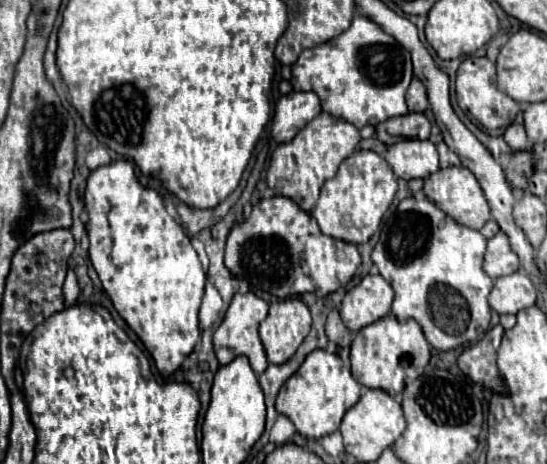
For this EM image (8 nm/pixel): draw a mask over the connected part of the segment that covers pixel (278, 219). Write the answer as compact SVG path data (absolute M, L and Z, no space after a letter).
M272 197L262 199L258 205L254 205L250 217L244 223L234 225L234 229L228 235L226 243L226 267L232 271L238 279L248 279L250 289L254 291L270 291L278 299L284 299L288 295L302 295L302 293L314 293L320 291L318 283L314 281L312 273L306 271L304 265L304 251L300 249L298 241L284 241L288 229L292 231L292 221L296 215L300 215L302 209L292 203L288 197Z

